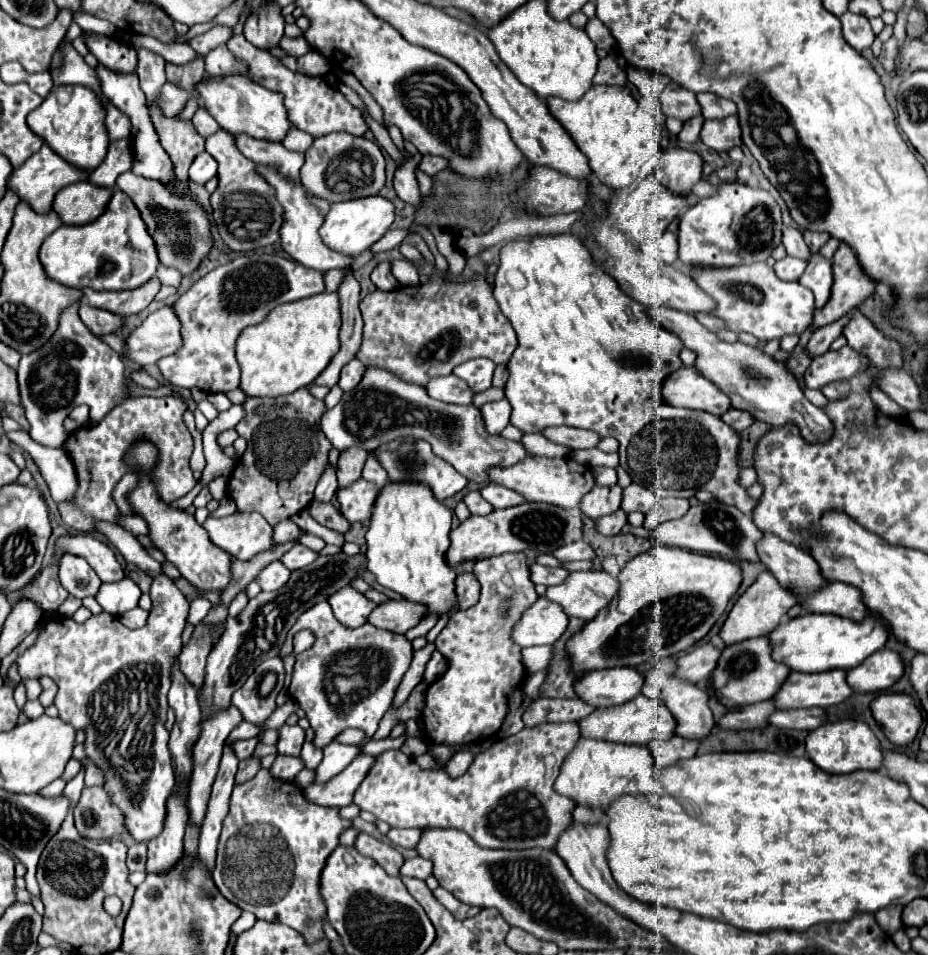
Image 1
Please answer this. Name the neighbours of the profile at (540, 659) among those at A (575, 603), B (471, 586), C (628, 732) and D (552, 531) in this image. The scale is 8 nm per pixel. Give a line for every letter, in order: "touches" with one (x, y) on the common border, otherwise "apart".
A: apart
B: apart
C: apart
D: apart

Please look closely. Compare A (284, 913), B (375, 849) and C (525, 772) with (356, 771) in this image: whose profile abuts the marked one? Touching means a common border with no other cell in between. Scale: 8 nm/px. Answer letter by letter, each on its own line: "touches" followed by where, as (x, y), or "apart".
A: touches (318, 803)
B: apart
C: touches (363, 779)

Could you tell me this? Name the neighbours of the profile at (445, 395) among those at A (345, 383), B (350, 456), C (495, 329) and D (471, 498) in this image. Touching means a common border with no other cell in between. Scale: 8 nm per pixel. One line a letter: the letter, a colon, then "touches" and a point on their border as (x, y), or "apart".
A: apart
B: apart
C: touches (437, 376)
D: apart

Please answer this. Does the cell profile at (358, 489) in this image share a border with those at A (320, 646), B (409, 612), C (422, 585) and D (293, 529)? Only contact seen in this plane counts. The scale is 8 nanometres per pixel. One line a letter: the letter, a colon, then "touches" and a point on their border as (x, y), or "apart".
A: apart
B: apart
C: touches (374, 503)
D: apart

